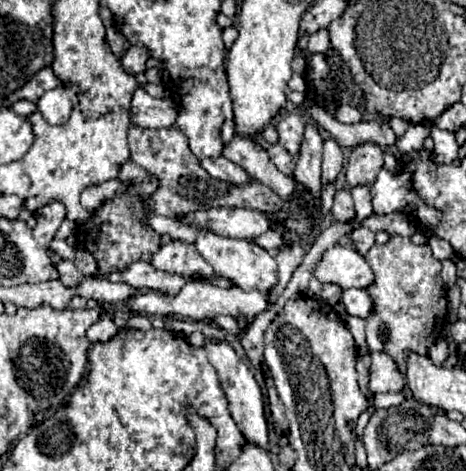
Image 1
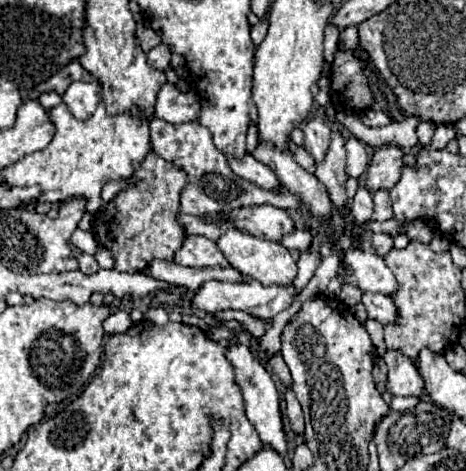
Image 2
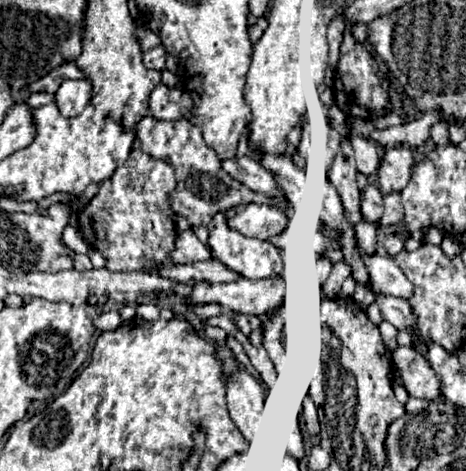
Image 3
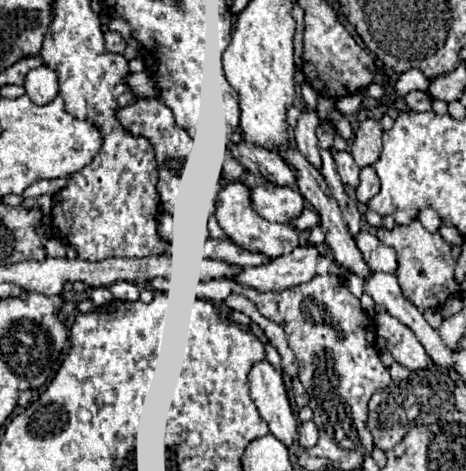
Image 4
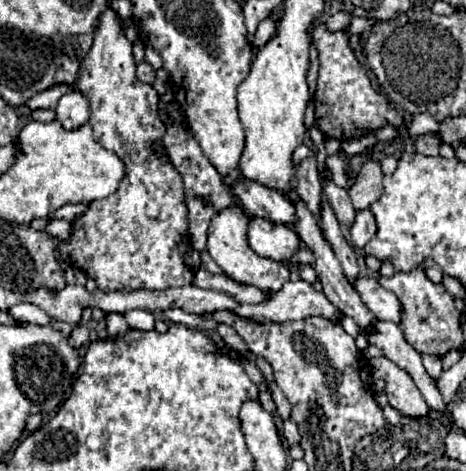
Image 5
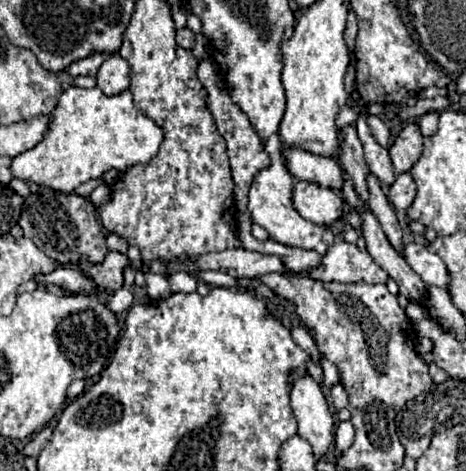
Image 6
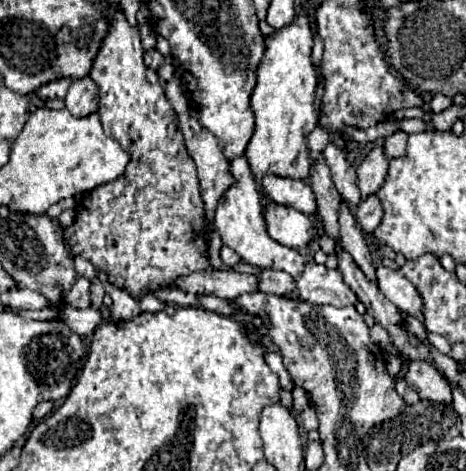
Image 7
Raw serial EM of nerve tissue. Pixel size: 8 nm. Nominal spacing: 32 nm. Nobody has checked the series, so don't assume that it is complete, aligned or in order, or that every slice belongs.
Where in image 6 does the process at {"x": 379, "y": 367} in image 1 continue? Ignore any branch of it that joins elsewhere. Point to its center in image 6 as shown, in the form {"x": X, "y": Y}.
{"x": 455, "y": 360}

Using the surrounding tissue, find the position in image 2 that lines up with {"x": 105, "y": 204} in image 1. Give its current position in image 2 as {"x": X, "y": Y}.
{"x": 127, "y": 198}

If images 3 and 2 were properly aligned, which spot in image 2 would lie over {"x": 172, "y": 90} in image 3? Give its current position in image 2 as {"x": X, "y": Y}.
{"x": 178, "y": 91}

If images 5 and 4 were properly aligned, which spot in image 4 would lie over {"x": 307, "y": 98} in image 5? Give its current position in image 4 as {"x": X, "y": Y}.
{"x": 294, "y": 59}

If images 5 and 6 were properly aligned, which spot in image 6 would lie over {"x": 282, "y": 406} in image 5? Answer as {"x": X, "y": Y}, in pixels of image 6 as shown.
{"x": 326, "y": 369}

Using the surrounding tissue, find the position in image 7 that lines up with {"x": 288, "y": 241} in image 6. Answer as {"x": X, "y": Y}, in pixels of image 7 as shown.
{"x": 256, "y": 263}

